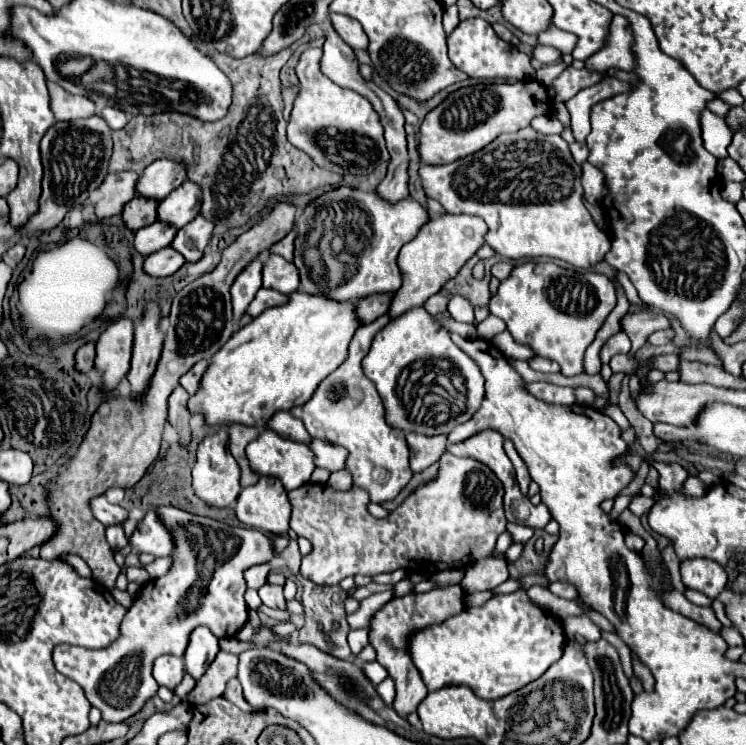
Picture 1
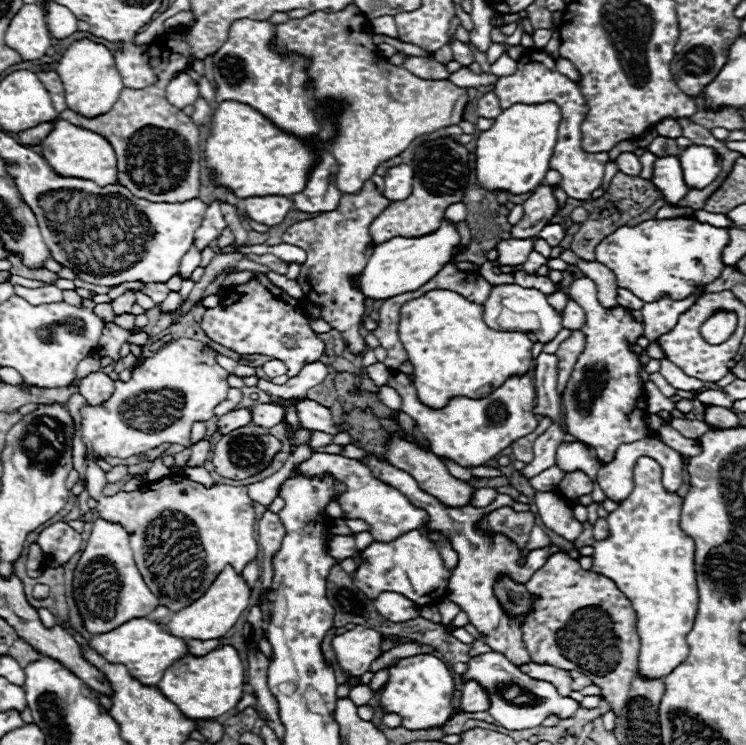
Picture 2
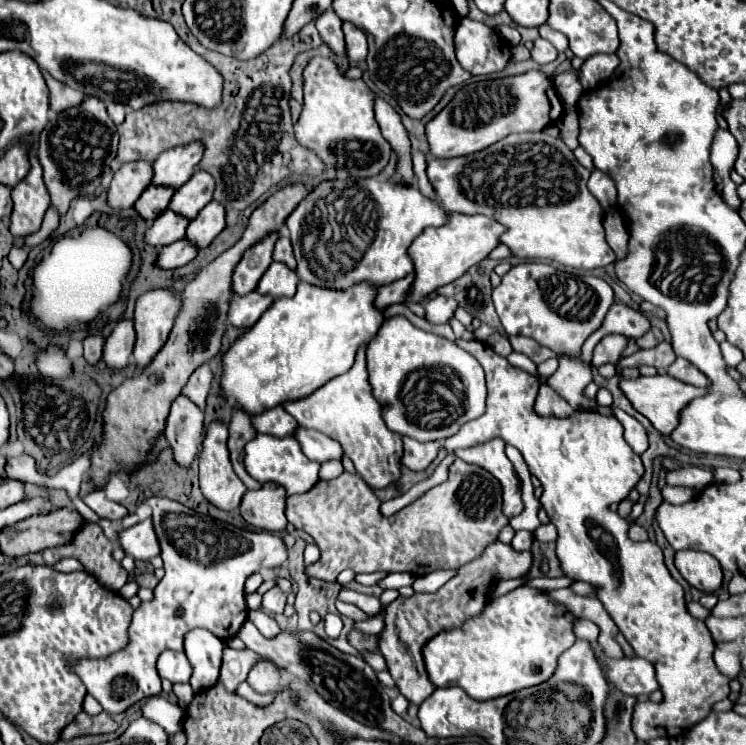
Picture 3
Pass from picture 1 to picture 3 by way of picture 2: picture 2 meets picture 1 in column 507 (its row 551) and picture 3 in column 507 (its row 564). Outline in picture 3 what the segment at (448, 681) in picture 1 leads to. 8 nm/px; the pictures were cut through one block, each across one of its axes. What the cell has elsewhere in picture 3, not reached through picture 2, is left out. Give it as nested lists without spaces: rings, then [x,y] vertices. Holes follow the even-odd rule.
[[[516,588],[490,600],[486,610],[462,628],[434,636],[422,650],[428,676],[436,688],[460,686],[474,700],[500,698],[542,684],[556,672],[558,656],[576,642],[574,622],[576,616],[548,600],[542,590]]]

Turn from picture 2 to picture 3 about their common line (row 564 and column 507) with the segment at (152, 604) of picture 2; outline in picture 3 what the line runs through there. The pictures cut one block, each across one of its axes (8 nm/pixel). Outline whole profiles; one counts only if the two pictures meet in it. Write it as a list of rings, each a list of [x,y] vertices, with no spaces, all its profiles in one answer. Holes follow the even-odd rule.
[[[530,70],[518,76],[480,80],[462,86],[454,100],[426,124],[430,152],[436,158],[456,158],[480,152],[514,132],[540,132],[562,114],[562,102],[554,90],[552,76]]]

